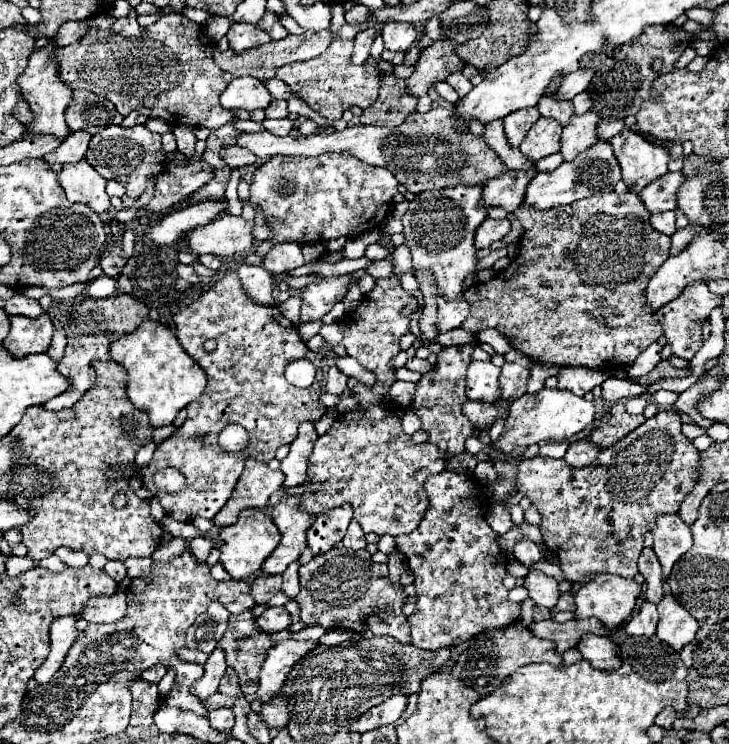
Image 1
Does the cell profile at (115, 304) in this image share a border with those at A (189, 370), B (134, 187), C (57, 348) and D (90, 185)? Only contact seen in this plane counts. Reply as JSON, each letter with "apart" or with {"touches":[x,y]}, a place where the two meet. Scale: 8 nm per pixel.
{"A":{"touches":[123,334]},"B":"apart","C":{"touches":[66,343]},"D":"apart"}

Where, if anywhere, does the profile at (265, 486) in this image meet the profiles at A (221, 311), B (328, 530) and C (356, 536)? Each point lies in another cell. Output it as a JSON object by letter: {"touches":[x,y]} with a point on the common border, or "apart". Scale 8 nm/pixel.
{"A":{"touches":[237,481]},"B":"apart","C":"apart"}

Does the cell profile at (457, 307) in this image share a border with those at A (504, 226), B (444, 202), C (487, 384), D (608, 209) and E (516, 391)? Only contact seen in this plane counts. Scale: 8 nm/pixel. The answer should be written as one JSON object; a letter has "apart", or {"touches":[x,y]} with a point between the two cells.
{"A":"apart","B":{"touches":[449,299]},"C":"apart","D":{"touches":[468,310]},"E":"apart"}

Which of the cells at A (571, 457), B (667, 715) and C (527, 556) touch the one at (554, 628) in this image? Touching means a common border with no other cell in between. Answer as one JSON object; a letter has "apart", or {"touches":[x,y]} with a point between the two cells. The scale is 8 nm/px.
{"A":"apart","B":"apart","C":"apart"}

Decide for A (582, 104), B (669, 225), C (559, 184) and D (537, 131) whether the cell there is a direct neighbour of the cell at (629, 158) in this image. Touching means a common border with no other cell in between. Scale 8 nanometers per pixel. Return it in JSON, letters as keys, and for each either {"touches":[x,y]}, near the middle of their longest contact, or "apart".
{"A":"apart","B":"apart","C":{"touches":[616,159]},"D":"apart"}

